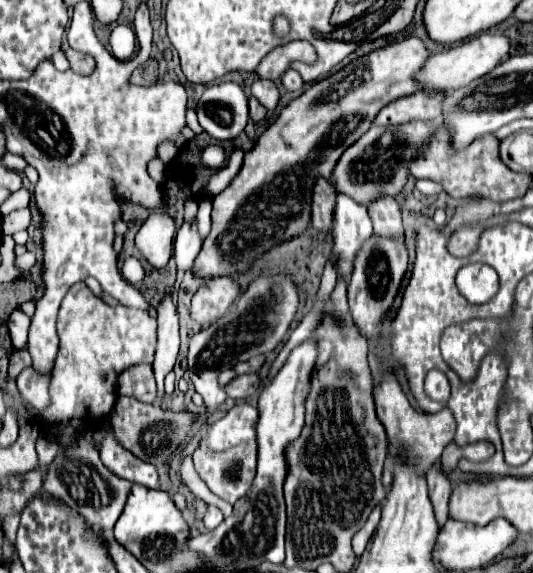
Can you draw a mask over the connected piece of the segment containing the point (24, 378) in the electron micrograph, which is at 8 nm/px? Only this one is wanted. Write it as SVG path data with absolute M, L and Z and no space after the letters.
M32 368L24 370L28 374L20 374L16 384L18 384L18 390L22 392L22 396L40 412L48 406L48 382L50 382L50 376L48 374L40 374Z

